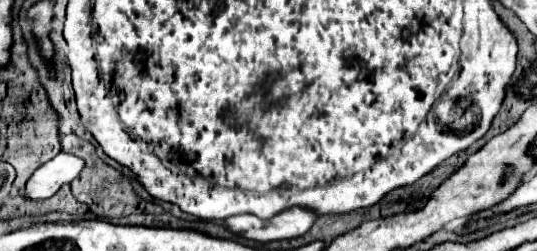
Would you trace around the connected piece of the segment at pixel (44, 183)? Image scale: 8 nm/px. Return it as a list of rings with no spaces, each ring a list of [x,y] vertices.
[[[59,153],[51,161],[43,163],[27,181],[23,189],[23,197],[41,201],[53,197],[61,185],[71,183],[81,173],[81,159],[75,159],[75,155]]]

